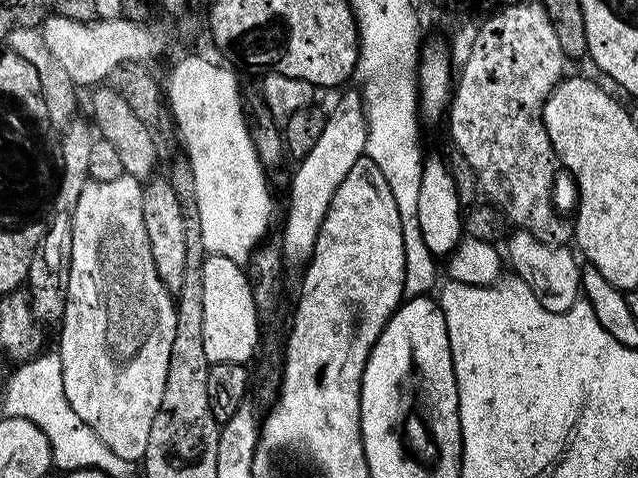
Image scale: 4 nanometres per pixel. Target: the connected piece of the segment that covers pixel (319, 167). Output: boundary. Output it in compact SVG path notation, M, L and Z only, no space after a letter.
M358 89L355 90L345 93L335 108L328 111L320 139L313 144L309 155L298 161L298 167L291 178L283 224L283 242L281 241L283 264L288 271L302 271L310 262L317 236L321 232L321 224L324 223L337 188L356 160L366 151L367 118L364 116L362 93Z

